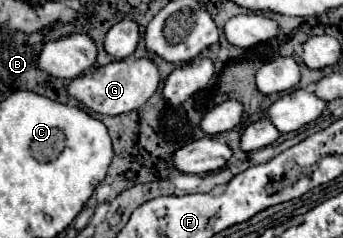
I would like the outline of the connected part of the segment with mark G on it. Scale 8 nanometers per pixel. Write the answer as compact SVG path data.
M126 57L112 61L106 67L90 69L88 73L76 77L68 87L68 93L96 113L120 115L144 105L156 93L158 85L160 85L160 71L152 59Z

